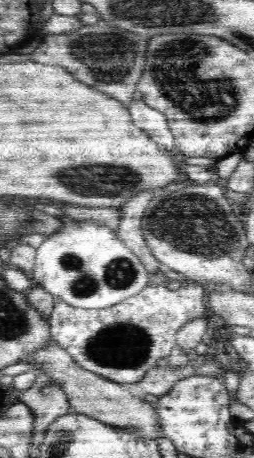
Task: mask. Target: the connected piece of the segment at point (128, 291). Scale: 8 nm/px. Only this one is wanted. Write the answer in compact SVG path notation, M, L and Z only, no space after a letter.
M85 222L65 224L59 232L49 236L37 248L30 276L35 286L41 285L57 301L87 310L107 308L135 296L149 286L152 277L119 239L118 230Z

